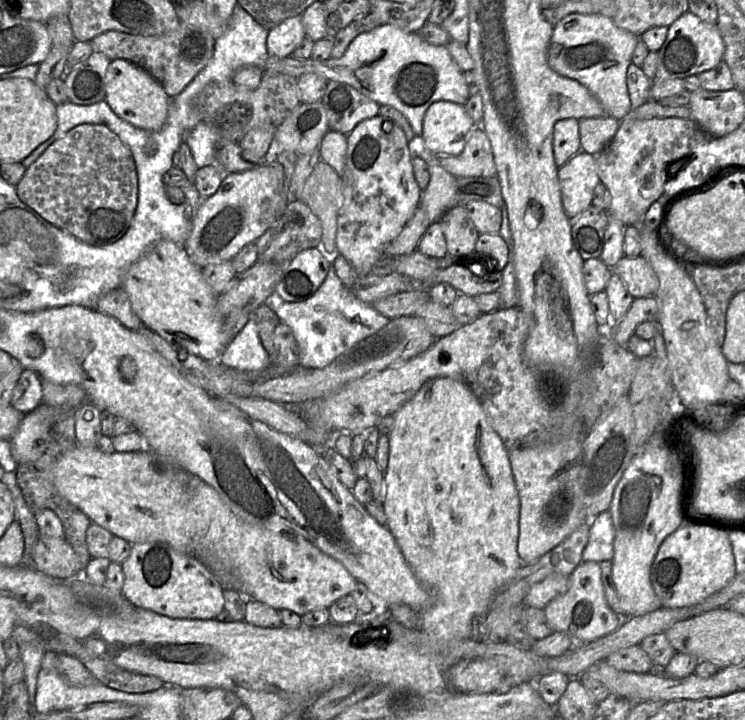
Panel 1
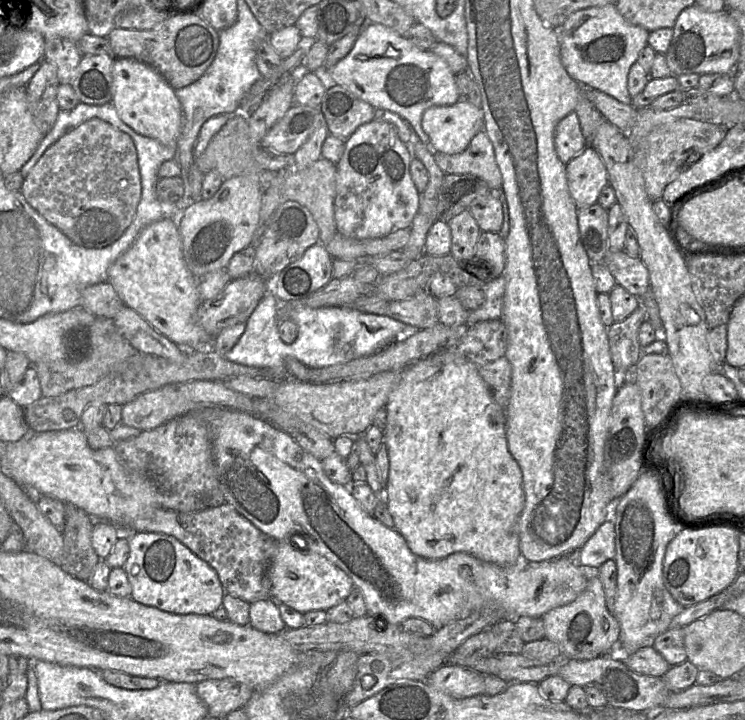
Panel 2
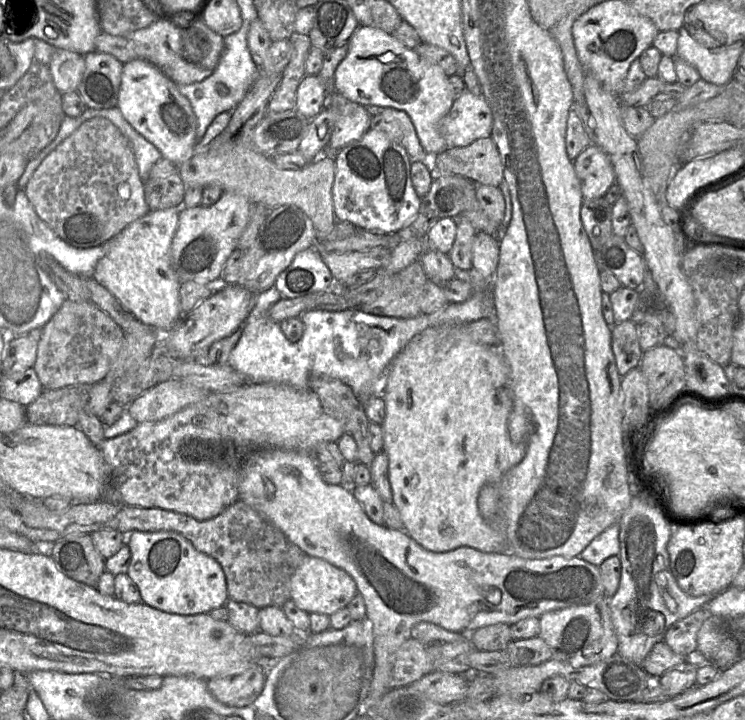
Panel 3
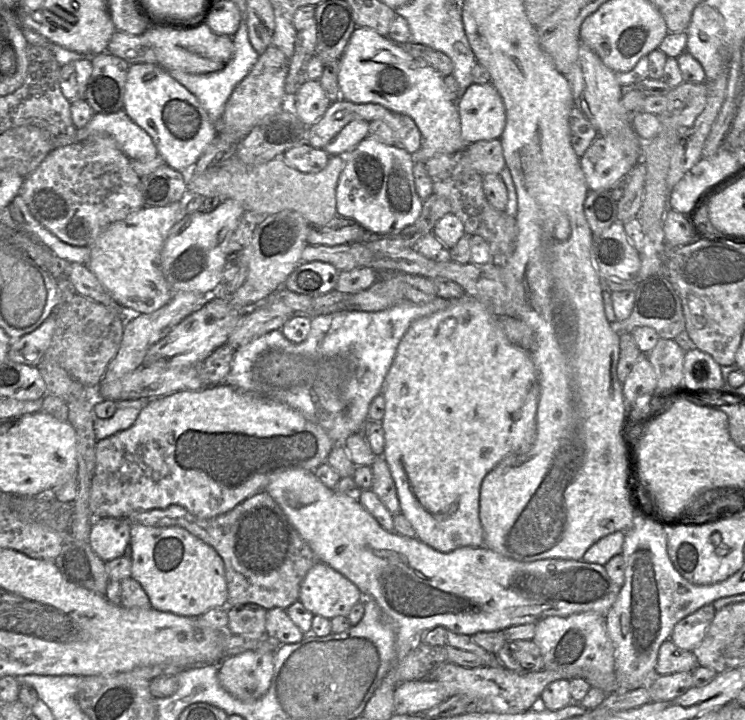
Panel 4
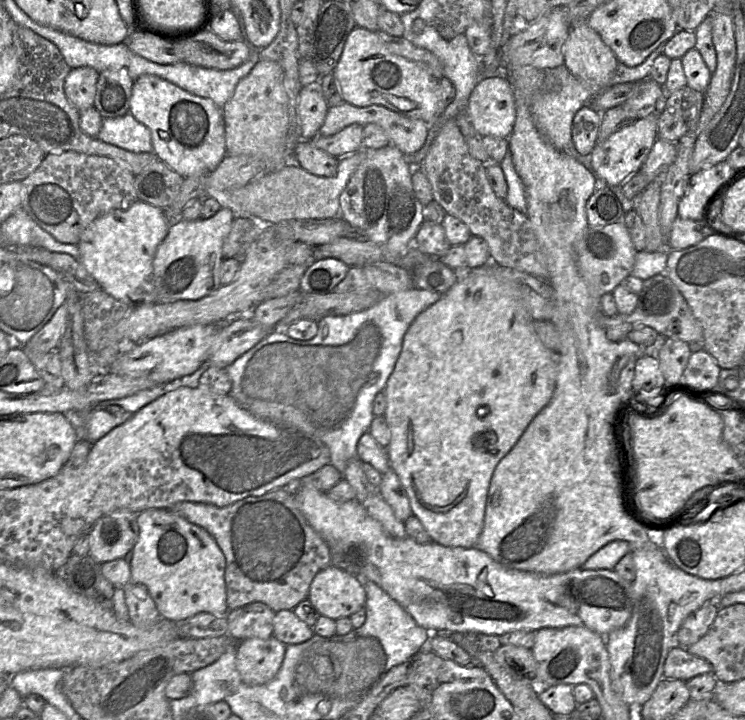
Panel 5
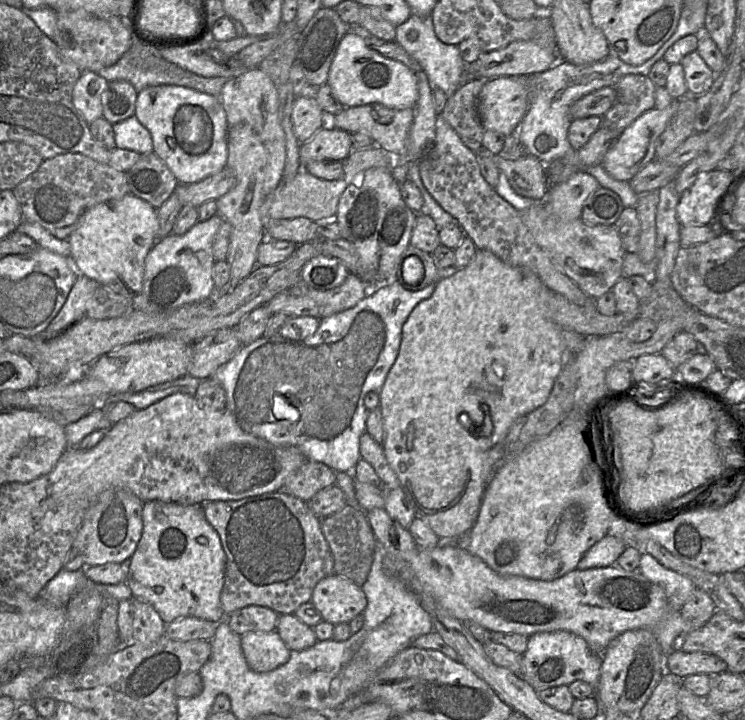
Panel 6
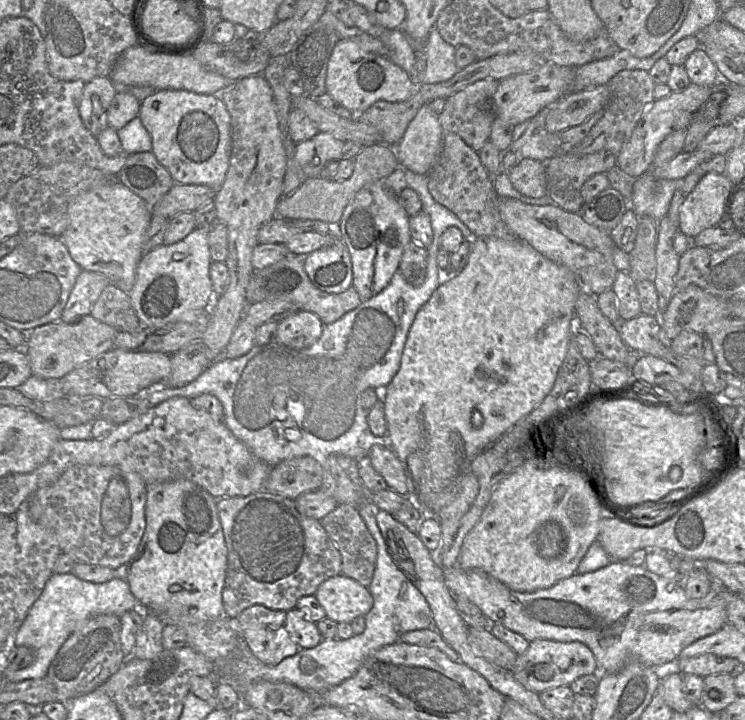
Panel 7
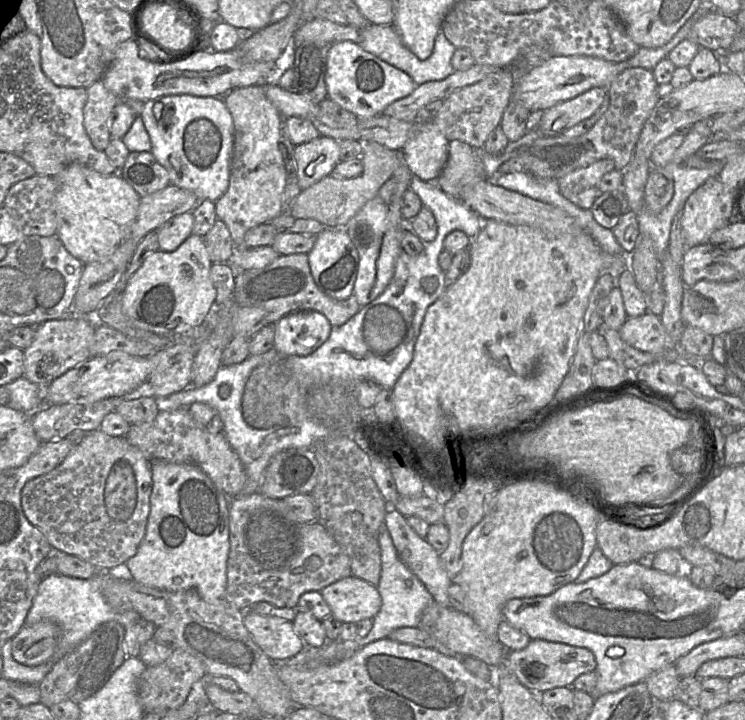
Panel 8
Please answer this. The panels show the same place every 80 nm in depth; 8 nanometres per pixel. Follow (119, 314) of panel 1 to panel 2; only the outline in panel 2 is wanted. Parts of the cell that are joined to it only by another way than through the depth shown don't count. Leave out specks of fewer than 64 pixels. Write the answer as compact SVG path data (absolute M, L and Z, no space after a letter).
M105 281L83 289L80 306L96 317L113 320L125 305L114 287Z

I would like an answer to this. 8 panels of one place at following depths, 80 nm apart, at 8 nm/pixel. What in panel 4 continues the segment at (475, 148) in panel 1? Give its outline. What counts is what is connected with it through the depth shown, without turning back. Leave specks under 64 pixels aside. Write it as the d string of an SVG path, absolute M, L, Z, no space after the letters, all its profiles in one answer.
M500 139L479 140L454 154L455 160L482 176L500 174L506 166Z

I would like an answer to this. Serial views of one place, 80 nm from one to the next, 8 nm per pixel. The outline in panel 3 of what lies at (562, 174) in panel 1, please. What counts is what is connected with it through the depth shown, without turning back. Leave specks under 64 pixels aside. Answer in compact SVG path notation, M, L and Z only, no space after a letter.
M594 144L585 148L573 164L580 181L583 200L603 197L616 181L610 159L600 147Z

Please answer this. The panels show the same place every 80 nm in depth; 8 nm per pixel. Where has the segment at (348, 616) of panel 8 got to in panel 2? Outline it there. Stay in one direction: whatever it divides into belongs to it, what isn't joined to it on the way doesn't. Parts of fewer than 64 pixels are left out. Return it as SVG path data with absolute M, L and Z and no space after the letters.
M297 540L275 541L275 551L267 574L271 599L302 614L318 610L327 611L345 601L354 587L352 579L324 556L302 551L297 547Z

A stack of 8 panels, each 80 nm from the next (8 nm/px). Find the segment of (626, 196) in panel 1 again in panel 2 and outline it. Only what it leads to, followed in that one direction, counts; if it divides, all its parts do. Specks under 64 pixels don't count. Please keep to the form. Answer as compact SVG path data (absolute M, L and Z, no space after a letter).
M679 119L655 128L646 138L646 151L635 150L635 163L642 171L651 200L662 199L665 187L691 166L687 164L687 159L693 154L704 154L717 147L727 130L725 126L697 119Z

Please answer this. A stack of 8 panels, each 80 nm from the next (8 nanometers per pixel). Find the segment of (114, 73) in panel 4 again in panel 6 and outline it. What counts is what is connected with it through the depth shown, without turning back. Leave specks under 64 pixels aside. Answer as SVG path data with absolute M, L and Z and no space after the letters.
M124 80L111 81L102 95L102 117L111 124L121 122L135 113L137 91Z

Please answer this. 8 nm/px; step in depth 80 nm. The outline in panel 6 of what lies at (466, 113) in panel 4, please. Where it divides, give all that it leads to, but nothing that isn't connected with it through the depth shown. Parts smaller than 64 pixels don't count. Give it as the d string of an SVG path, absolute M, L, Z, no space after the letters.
M502 76L485 81L477 109L485 130L508 137L518 131L529 102L529 88L524 76Z

